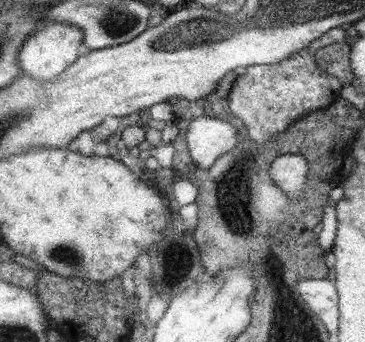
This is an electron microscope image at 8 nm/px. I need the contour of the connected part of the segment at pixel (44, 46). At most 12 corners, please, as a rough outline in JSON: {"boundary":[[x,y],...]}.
{"boundary":[[67,22],[36,26],[18,50],[18,67],[51,80],[83,51]]}

